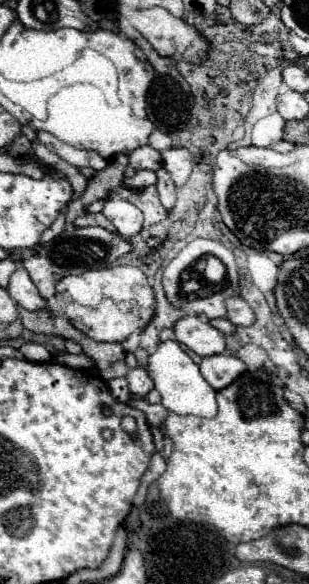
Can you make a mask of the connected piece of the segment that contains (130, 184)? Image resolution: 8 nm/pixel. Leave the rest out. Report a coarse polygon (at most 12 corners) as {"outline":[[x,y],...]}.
{"outline":[[137,170],[123,178],[123,186],[145,190],[157,182],[151,170]]}

